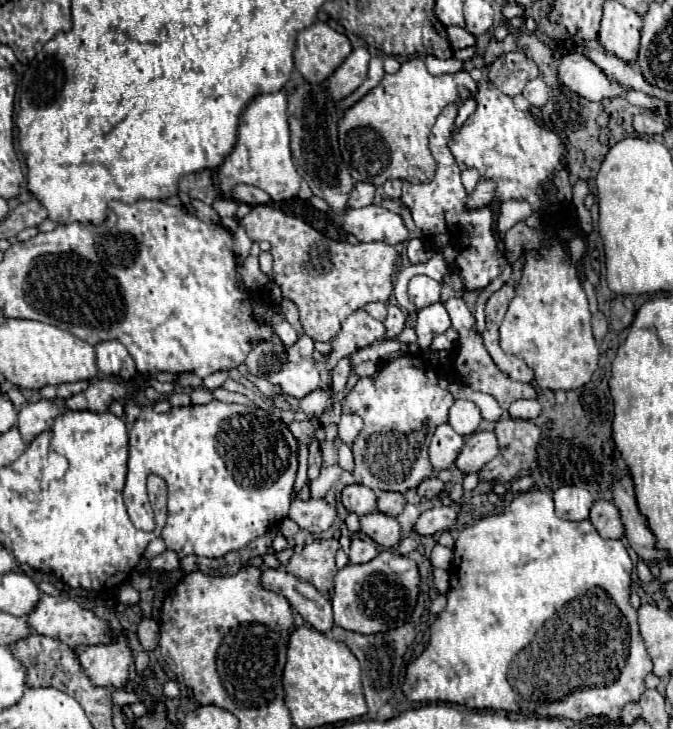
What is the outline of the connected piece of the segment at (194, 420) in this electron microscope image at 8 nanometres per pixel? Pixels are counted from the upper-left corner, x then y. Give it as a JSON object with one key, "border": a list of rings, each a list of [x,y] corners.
{"border":[[[215,398],[203,406],[189,404],[171,408],[165,414],[157,414],[151,406],[145,406],[129,430],[129,472],[123,490],[127,514],[135,528],[145,532],[153,530],[155,522],[145,492],[145,480],[149,474],[157,474],[167,484],[167,522],[161,532],[167,548],[181,558],[189,554],[221,558],[231,550],[245,548],[287,516],[289,504],[295,500],[297,450],[297,438],[287,430],[287,424],[279,416],[257,406],[227,404]]]}

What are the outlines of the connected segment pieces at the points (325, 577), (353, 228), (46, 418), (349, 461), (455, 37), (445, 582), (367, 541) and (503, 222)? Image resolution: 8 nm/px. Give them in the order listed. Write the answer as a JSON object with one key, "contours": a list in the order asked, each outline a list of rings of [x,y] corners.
{"contours":[[[[315,540],[307,544],[301,552],[295,552],[287,564],[287,572],[301,580],[311,582],[321,594],[331,596],[333,576],[337,572],[335,552],[339,550],[337,540]]],[[[379,204],[365,208],[347,208],[343,214],[343,228],[361,242],[381,240],[395,246],[409,240],[403,218]]],[[[37,400],[37,402],[25,404],[19,410],[17,428],[23,434],[23,440],[29,444],[43,430],[49,430],[57,416],[59,416],[59,408],[53,400]]],[[[341,444],[339,446],[339,466],[343,470],[353,470],[353,454],[351,454],[351,448],[347,444]]],[[[449,26],[449,28],[447,28],[447,34],[449,34],[449,42],[451,42],[453,50],[469,48],[469,46],[473,46],[473,44],[475,44],[475,38],[473,38],[465,28]]],[[[435,568],[433,576],[435,576],[435,588],[437,588],[437,592],[439,594],[447,592],[449,590],[449,572],[443,570],[443,568]]],[[[355,536],[355,538],[351,540],[351,552],[349,552],[349,562],[351,562],[351,564],[369,562],[369,560],[373,560],[377,554],[379,554],[377,544],[375,544],[371,538],[367,538],[367,536]]],[[[507,200],[501,204],[497,218],[497,232],[505,236],[505,232],[515,226],[519,220],[527,220],[533,214],[533,206],[527,200]]]]}

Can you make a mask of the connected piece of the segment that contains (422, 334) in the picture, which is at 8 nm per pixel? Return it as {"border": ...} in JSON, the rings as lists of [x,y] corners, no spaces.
{"border":[[[441,302],[431,304],[423,310],[417,312],[417,324],[415,324],[415,332],[417,332],[417,342],[413,344],[413,348],[417,352],[423,352],[429,348],[431,340],[437,334],[443,334],[445,330],[451,328],[451,320],[449,314],[445,310],[445,306]]]}

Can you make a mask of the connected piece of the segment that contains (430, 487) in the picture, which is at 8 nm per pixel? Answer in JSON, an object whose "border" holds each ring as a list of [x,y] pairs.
{"border":[[[431,476],[427,480],[423,480],[419,486],[417,486],[417,494],[421,498],[431,498],[435,494],[439,494],[443,490],[443,482],[437,478],[437,476]]]}

